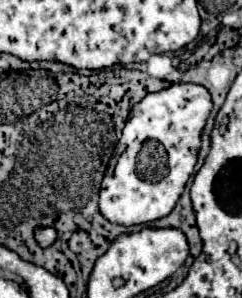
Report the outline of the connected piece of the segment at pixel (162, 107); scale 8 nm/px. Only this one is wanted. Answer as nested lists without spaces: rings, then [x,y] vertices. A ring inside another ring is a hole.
[[[173,84],[147,94],[131,108],[119,140],[119,160],[105,172],[99,192],[99,210],[109,222],[123,226],[145,224],[173,210],[197,162],[201,130],[209,112],[211,96],[199,84]],[[147,140],[155,140],[161,146],[145,146]]]

